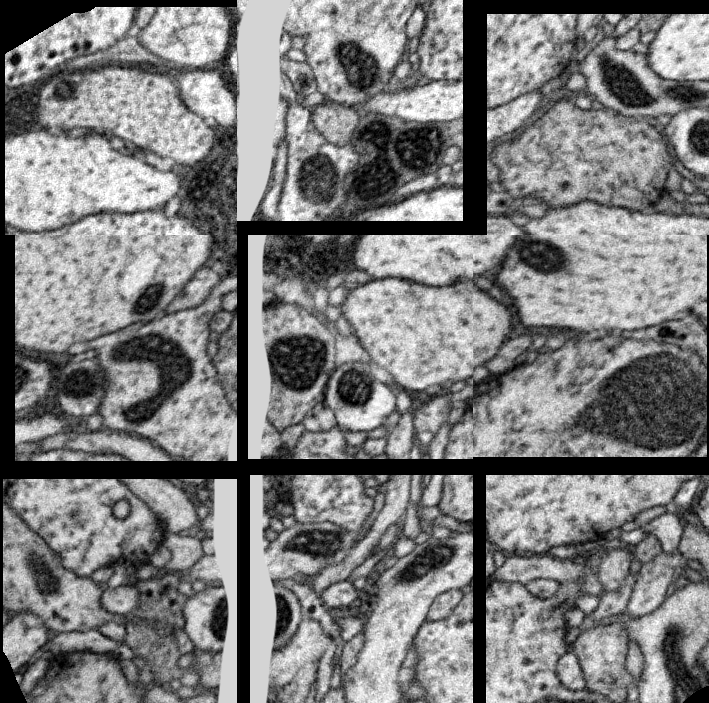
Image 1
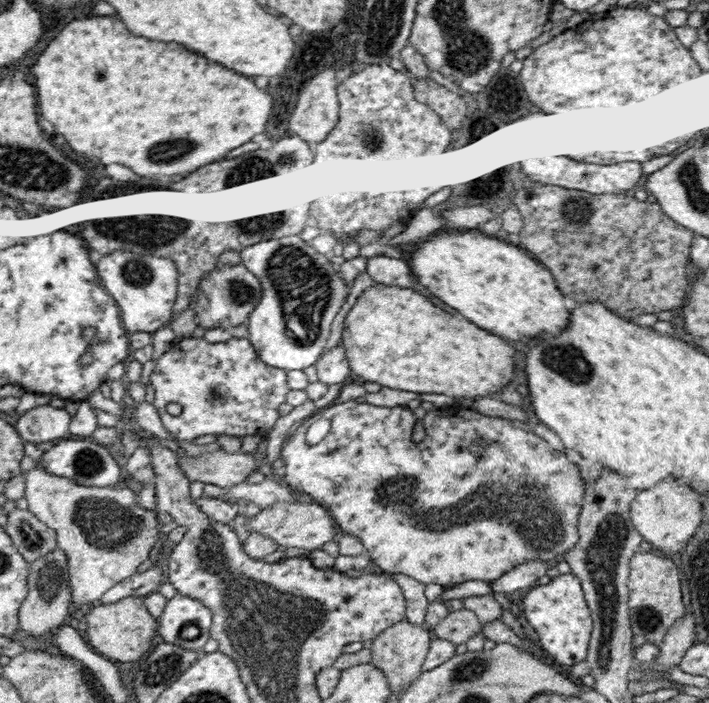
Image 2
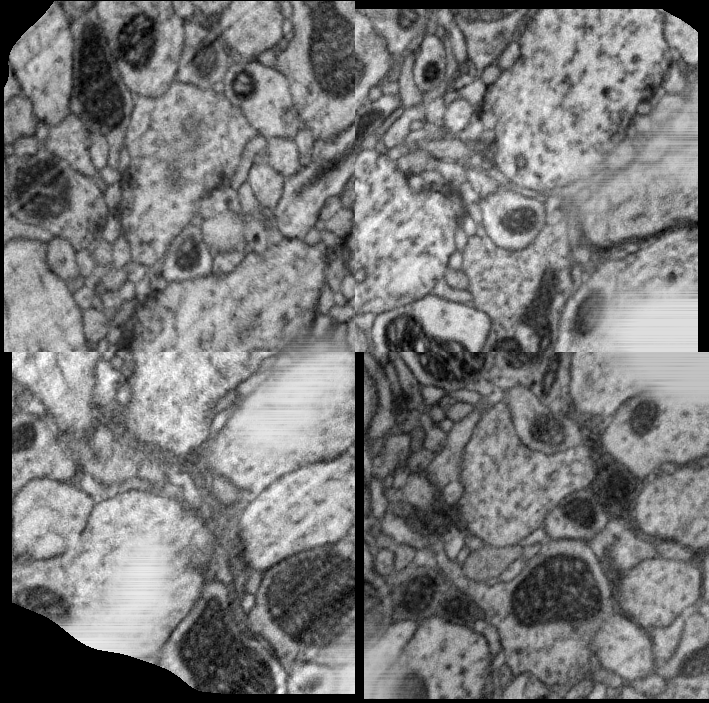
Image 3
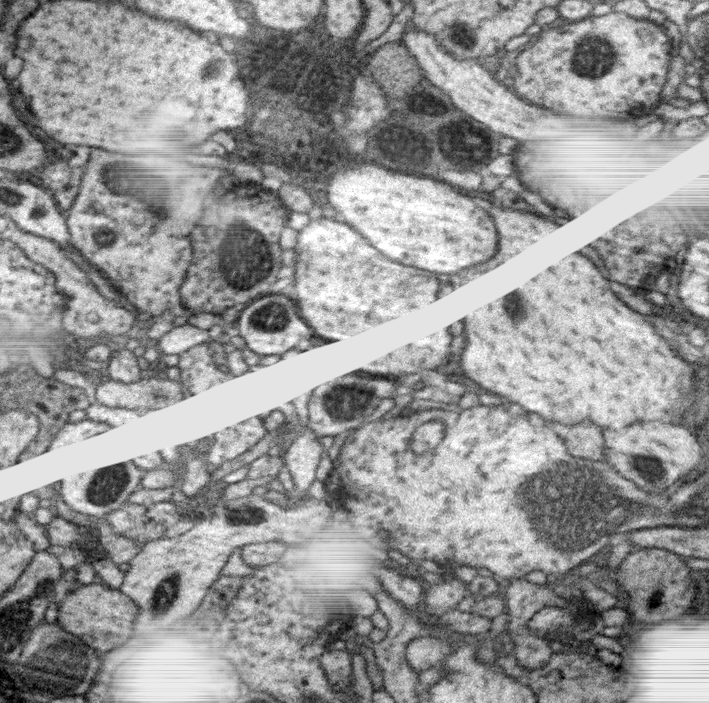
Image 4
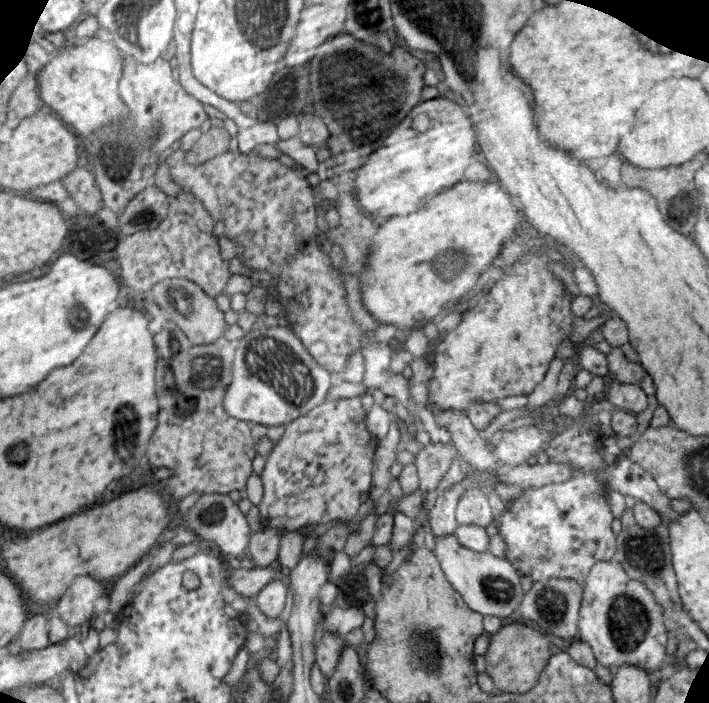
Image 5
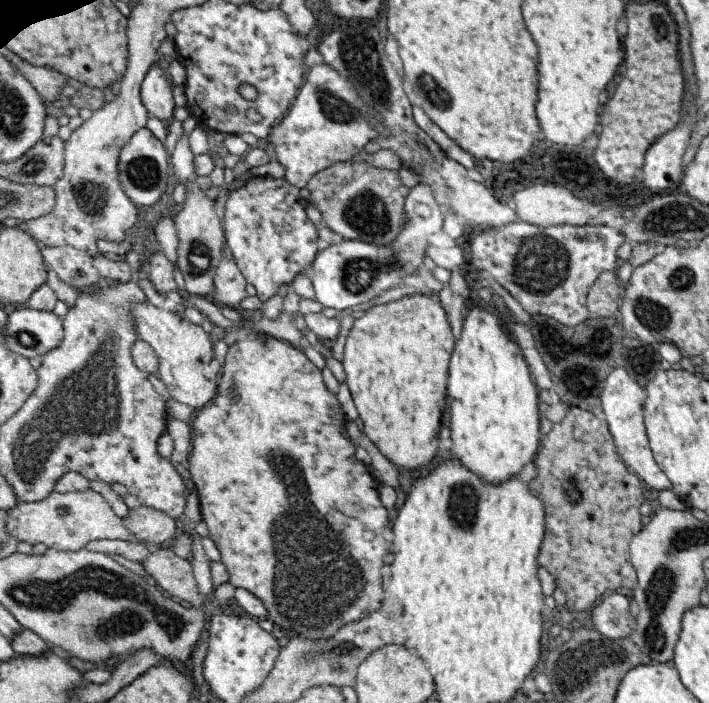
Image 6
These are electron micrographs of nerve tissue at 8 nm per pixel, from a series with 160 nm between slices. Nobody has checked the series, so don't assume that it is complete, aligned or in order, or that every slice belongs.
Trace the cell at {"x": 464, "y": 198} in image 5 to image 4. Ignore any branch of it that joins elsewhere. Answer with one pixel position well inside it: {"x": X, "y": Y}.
{"x": 352, "y": 297}

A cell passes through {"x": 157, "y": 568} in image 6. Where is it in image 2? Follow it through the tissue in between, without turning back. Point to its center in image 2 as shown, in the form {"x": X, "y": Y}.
{"x": 457, "y": 628}

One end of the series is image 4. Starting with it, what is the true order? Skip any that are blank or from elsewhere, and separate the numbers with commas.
4, 1, 6, 2, 3, 5

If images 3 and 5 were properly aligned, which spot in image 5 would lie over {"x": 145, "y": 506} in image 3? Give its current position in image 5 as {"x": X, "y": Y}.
{"x": 549, "y": 157}

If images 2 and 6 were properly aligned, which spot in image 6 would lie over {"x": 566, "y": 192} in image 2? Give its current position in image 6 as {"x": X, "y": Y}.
{"x": 610, "y": 447}

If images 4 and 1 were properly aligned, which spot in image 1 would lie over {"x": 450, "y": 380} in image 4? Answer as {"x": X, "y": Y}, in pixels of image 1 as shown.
{"x": 502, "y": 343}

